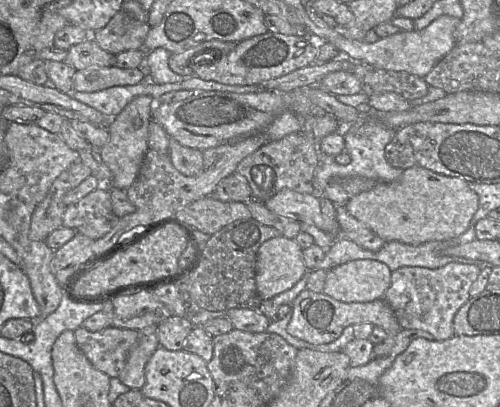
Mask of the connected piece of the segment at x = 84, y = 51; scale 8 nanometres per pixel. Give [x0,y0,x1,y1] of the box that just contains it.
[64,36,115,70]

